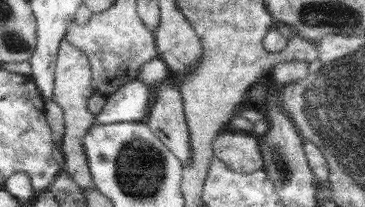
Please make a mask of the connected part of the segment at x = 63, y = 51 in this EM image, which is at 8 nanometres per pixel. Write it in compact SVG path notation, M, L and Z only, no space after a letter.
M62 40L57 52L56 68L54 69L54 96L53 100L62 108L65 122L64 136L62 137L63 168L70 164L88 164L86 149L83 148L82 138L93 126L95 116L86 107L88 98L96 92L92 86L92 72L88 57L82 50L75 48L70 42Z

